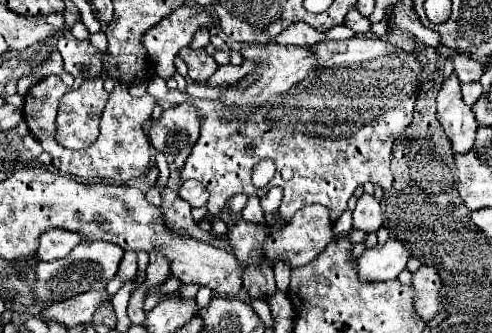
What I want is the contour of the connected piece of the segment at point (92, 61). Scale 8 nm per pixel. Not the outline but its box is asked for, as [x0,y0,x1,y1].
[58,30,102,86]

